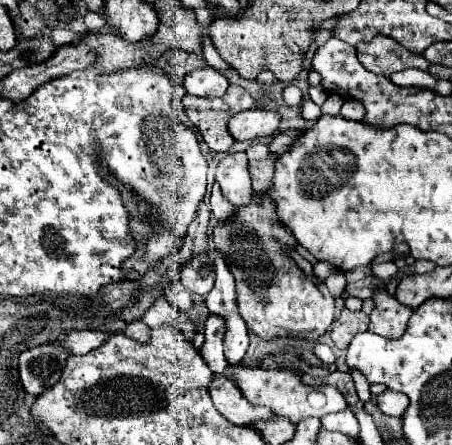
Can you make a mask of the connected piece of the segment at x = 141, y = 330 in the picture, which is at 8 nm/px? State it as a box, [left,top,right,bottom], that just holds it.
[123,322,149,342]

